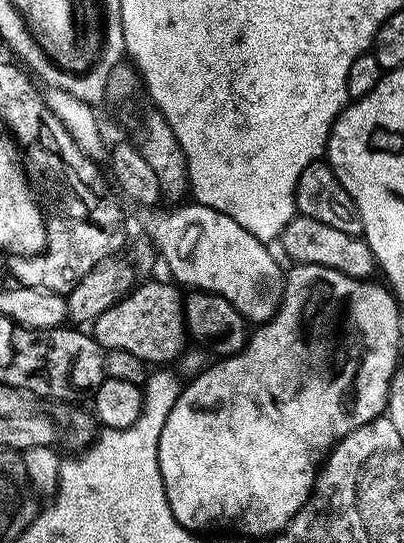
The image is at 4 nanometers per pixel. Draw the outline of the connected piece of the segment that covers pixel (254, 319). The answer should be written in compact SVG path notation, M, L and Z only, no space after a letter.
M194 201L188 204L188 207L172 206L175 207L172 211L157 216L151 223L150 242L161 263L163 259L164 265L171 270L170 278L184 288L187 286L187 289L208 291L225 297L225 301L229 301L229 305L233 305L233 309L237 309L237 313L241 313L252 324L266 323L275 316L275 311L279 308L285 282L284 268L279 268L278 261L271 256L272 248L253 237L249 229L241 229L241 225L233 221L233 217Z

